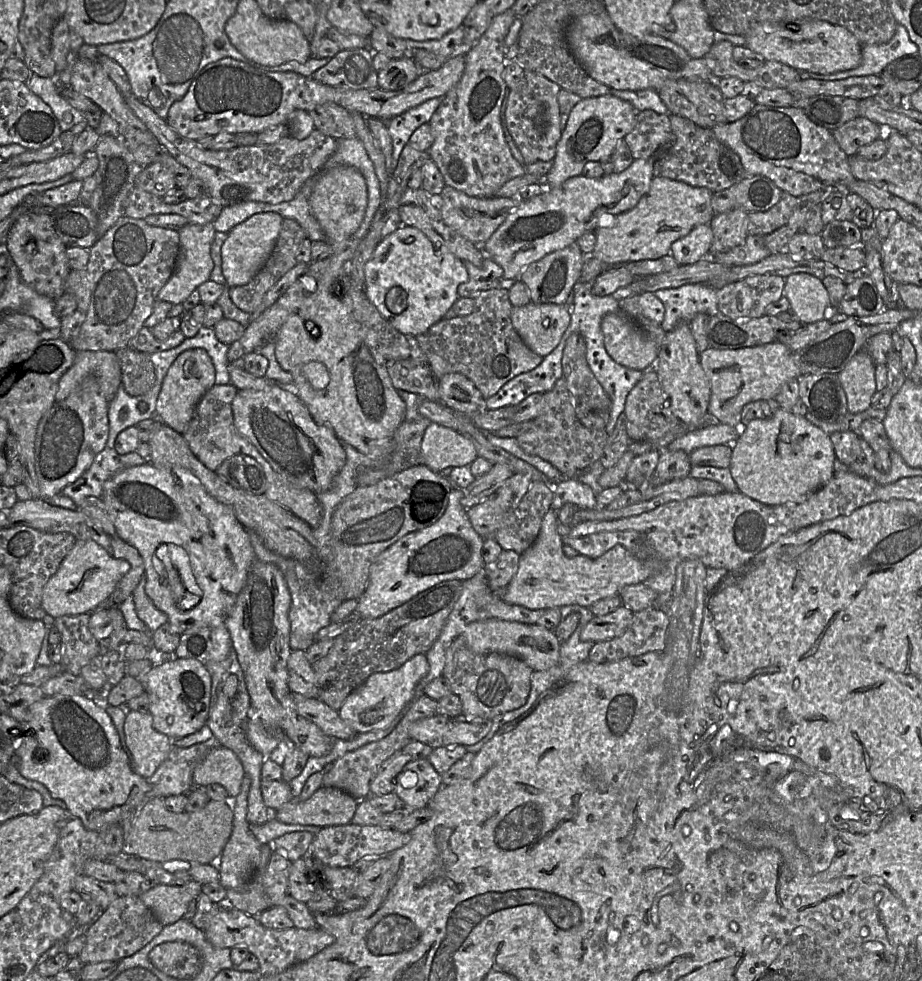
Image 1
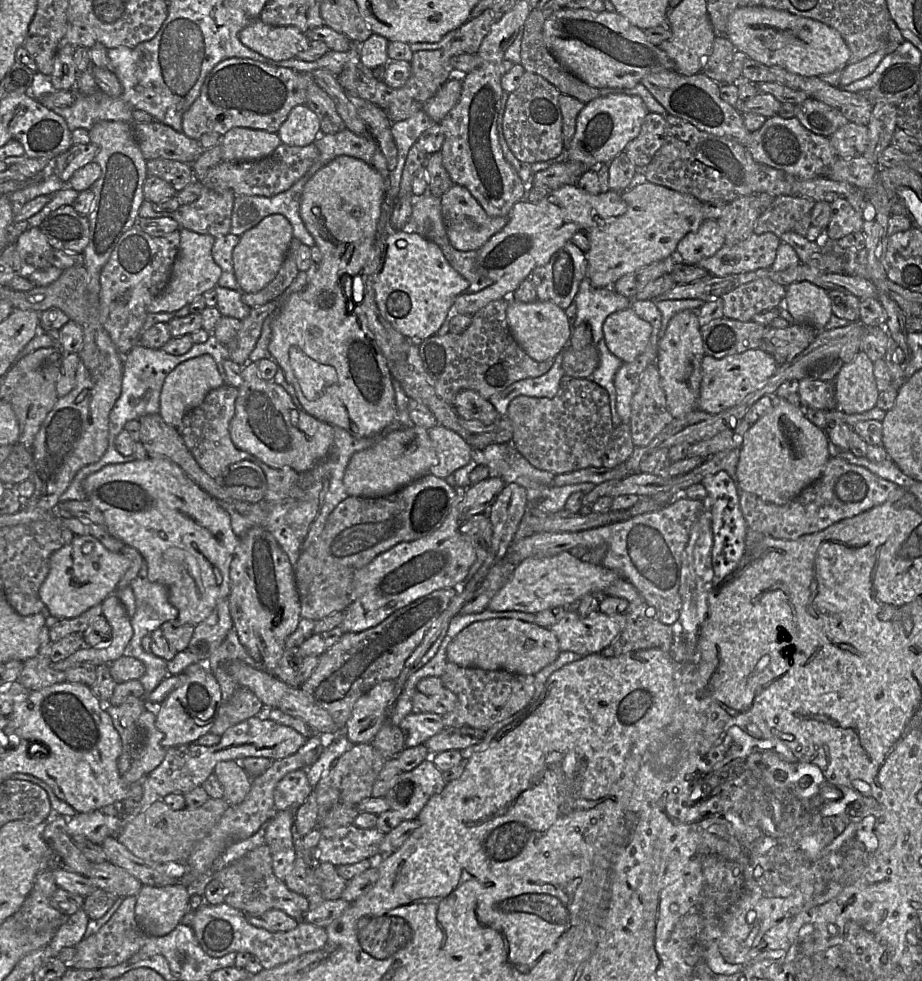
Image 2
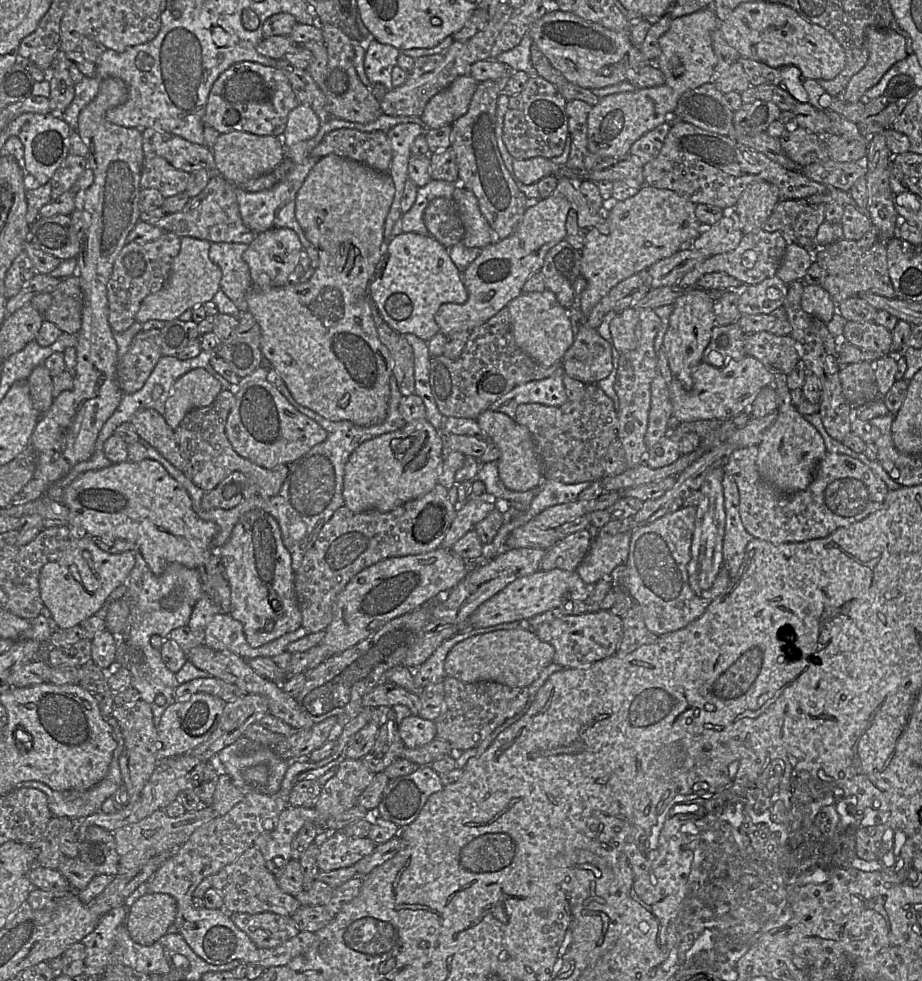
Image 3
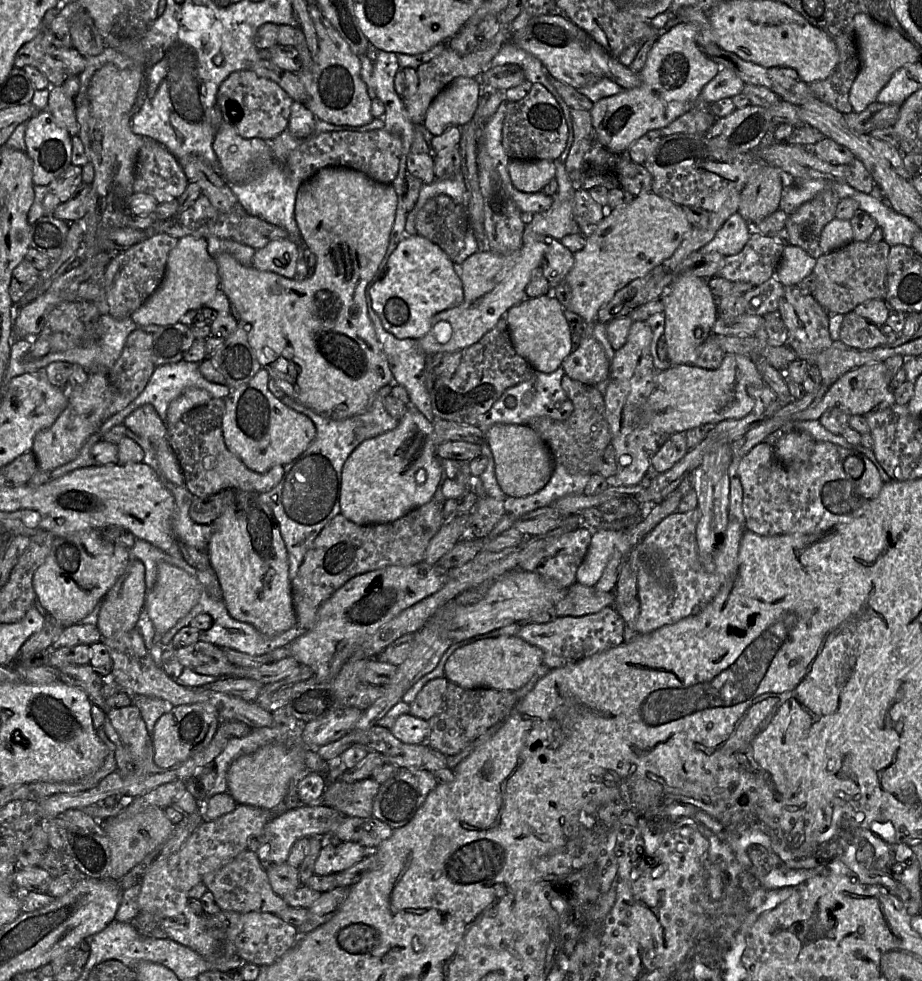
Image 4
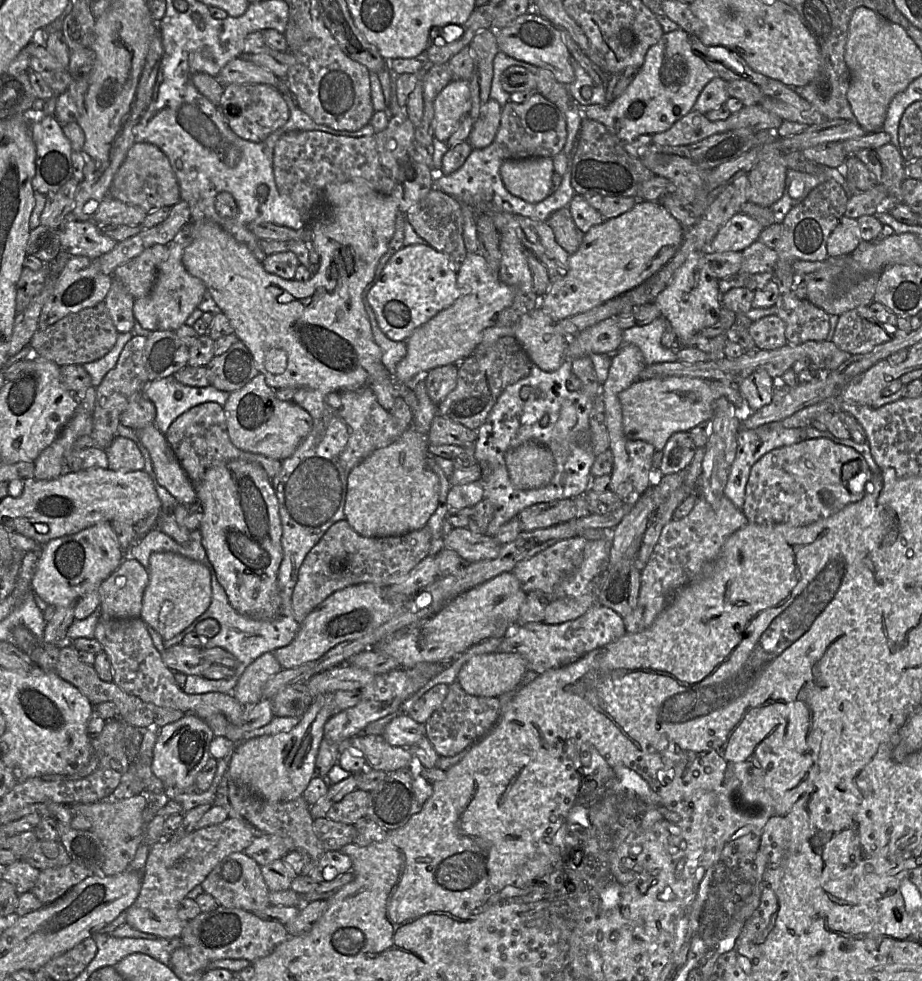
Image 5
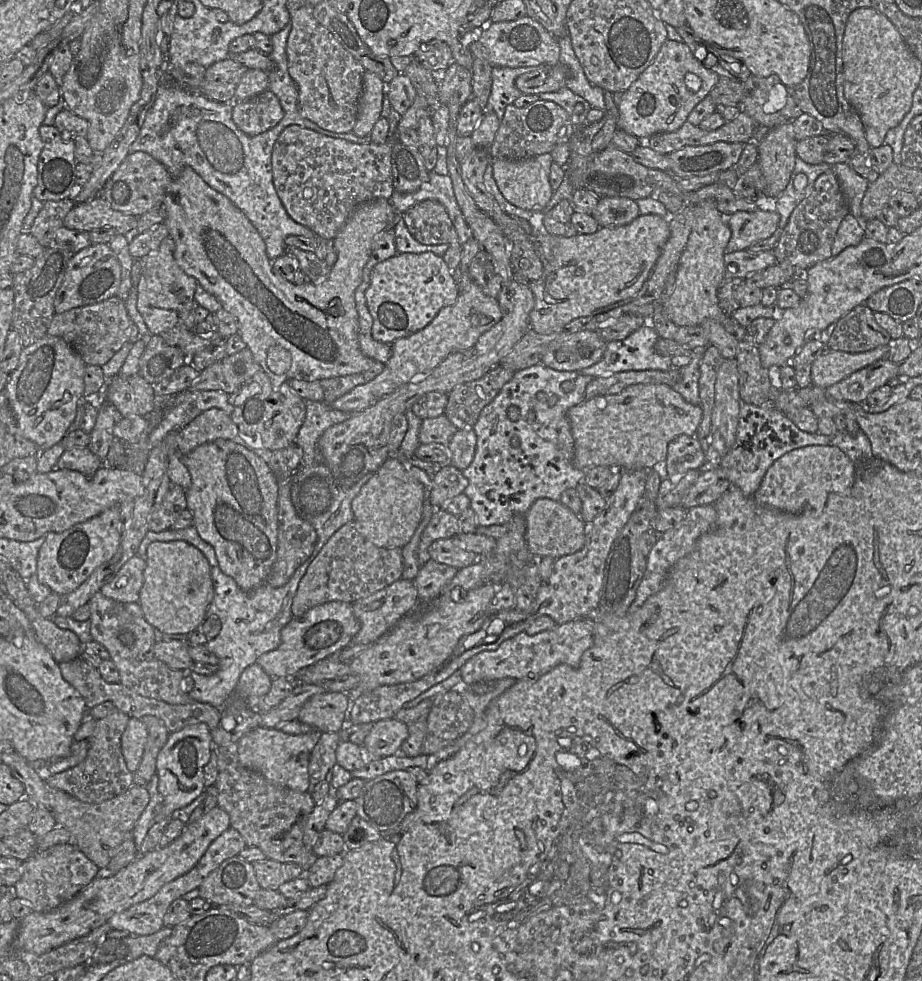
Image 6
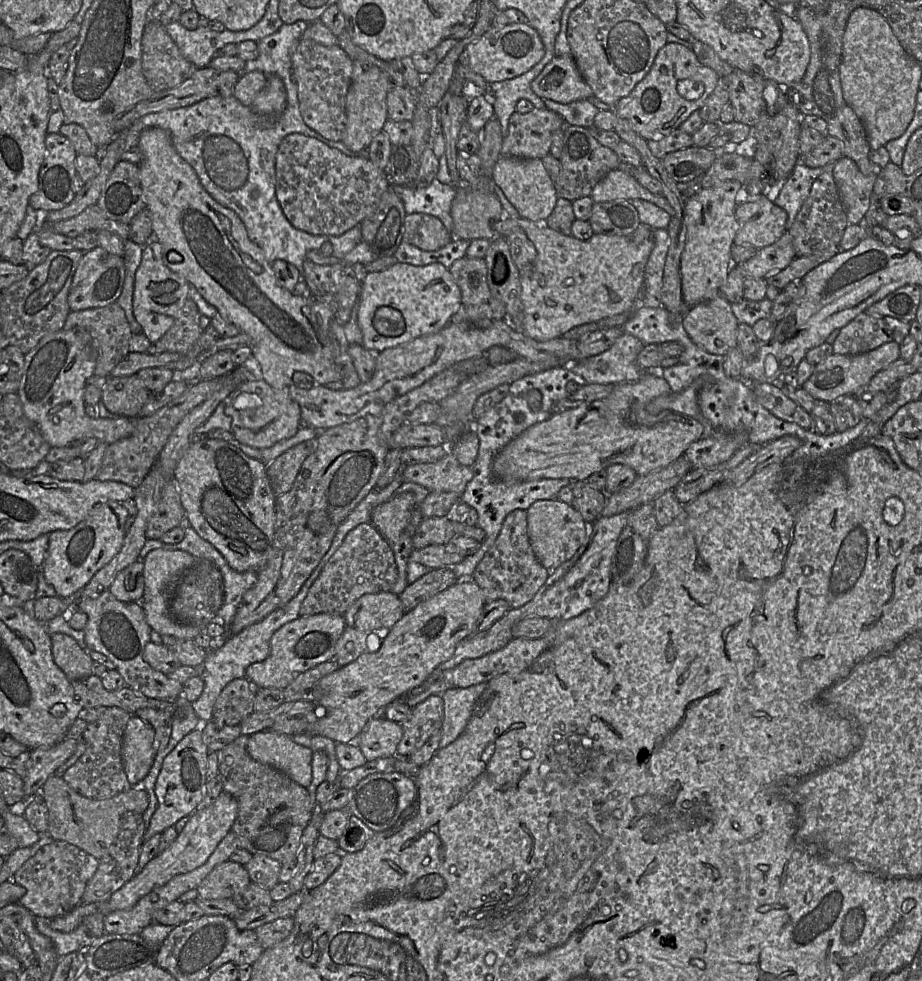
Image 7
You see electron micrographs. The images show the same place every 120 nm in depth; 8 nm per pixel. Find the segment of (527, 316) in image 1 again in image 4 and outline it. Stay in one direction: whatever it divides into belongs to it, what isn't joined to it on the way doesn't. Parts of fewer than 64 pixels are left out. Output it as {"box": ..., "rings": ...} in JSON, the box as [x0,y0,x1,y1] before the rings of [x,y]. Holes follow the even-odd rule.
{"box":[506,293,573,374],"rings":[[[552,293],[535,298],[525,298],[508,310],[506,319],[510,340],[515,351],[535,371],[545,374],[554,372],[573,350],[573,341],[564,309]]]}

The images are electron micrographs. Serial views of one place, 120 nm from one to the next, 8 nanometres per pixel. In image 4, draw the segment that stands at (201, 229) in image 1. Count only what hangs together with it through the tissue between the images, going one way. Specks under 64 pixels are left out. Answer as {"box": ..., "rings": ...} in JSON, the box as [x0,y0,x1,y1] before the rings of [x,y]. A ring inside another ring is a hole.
{"box":[130,236,219,326],"rings":[[[184,236],[169,252],[166,271],[160,286],[131,315],[130,318],[139,326],[168,326],[179,322],[189,310],[202,309],[215,296],[219,289],[217,264],[207,250],[207,239]]]}

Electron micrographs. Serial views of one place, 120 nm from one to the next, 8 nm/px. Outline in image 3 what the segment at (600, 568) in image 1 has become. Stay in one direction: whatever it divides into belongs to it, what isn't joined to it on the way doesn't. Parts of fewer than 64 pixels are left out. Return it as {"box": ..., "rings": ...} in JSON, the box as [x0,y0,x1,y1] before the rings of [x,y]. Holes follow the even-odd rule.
{"box":[469,570,592,629],"rings":[[[538,570],[528,576],[515,579],[483,602],[469,616],[469,624],[475,629],[529,619],[546,611],[561,608],[567,602],[585,601],[591,593],[591,588],[592,586],[586,584],[576,570]]]}

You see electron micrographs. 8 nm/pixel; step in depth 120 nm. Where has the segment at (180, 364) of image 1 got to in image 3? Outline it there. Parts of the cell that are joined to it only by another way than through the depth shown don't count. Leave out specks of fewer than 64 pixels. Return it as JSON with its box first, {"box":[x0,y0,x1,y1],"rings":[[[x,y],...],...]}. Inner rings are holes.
{"box":[163,368,222,430],"rings":[[[195,368],[173,384],[163,417],[175,430],[192,409],[210,405],[222,391],[221,383],[204,368]]]}

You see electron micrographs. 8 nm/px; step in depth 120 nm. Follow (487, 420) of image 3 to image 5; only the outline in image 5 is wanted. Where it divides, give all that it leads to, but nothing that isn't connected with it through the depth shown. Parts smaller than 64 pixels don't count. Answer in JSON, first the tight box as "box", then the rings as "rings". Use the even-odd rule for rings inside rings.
{"box":[505,441,555,490],"rings":[[[526,441],[505,454],[511,483],[520,490],[546,486],[555,472],[555,462],[548,447]]]}

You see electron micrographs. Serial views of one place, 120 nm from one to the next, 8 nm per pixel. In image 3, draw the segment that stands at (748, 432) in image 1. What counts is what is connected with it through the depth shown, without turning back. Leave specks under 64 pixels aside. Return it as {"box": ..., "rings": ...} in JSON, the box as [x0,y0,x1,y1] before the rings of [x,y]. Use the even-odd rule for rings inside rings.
{"box":[757,374,827,493],"rings":[[[785,374],[776,375],[772,385],[769,385],[777,395],[778,417],[764,433],[758,445],[757,468],[760,475],[779,491],[795,493],[808,487],[827,450],[818,430],[793,405],[786,379]]]}

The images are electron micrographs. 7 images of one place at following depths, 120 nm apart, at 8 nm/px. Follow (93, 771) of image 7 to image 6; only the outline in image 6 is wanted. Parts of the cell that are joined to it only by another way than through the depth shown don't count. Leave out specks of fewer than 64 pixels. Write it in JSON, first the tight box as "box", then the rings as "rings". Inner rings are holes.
{"box":[45,709,133,803],"rings":[[[115,709],[105,718],[96,720],[86,758],[74,768],[64,772],[45,776],[50,788],[62,790],[85,803],[101,803],[123,794],[133,786],[131,773],[124,760],[121,750],[121,738],[130,717]]]}

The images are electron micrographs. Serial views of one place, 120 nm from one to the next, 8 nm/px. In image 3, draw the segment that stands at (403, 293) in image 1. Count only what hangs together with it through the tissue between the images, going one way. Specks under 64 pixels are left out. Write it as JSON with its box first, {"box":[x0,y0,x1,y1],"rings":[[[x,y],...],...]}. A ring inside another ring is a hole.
{"box":[368,233,468,342],"rings":[[[401,233],[388,244],[387,261],[379,277],[374,277],[368,292],[385,323],[400,335],[412,334],[428,342],[440,332],[435,315],[443,304],[463,304],[468,292],[452,262],[448,249],[433,237]]]}

